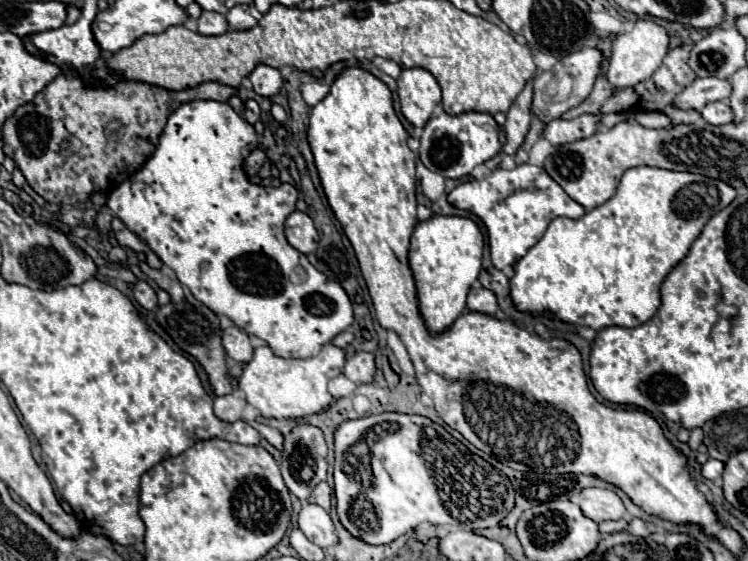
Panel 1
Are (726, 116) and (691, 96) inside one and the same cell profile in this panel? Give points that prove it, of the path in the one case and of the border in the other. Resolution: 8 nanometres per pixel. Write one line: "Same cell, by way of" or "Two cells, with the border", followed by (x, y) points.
Two cells, with the border (699, 112), (702, 111), (702, 109), (706, 105), (709, 105), (710, 103), (715, 103), (716, 101), (727, 102)

